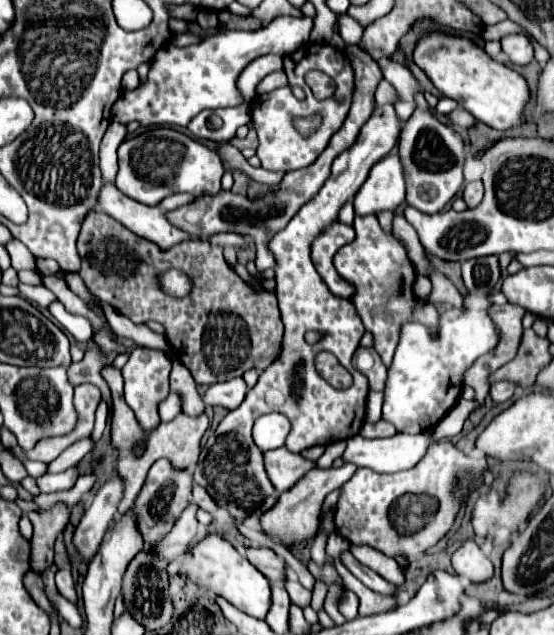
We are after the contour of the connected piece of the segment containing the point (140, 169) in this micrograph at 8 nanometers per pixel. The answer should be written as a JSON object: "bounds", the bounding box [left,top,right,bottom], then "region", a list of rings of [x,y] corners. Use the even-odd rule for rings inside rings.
{"bounds":[116,127,224,205],"region":[[[154,127],[132,139],[126,139],[118,147],[118,175],[116,187],[144,205],[158,205],[164,197],[174,193],[202,195],[220,189],[220,179],[224,175],[222,159],[216,151],[210,151],[202,143],[190,139],[188,135],[168,129]]]}

